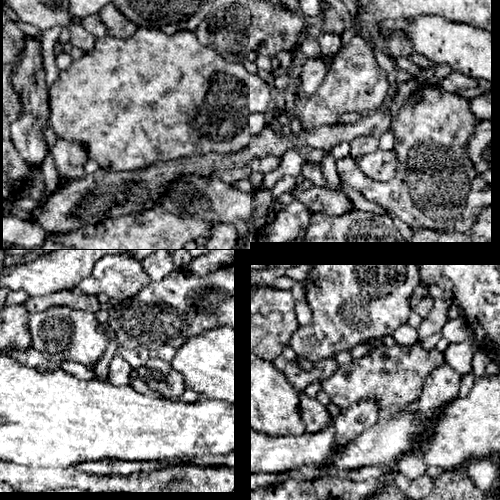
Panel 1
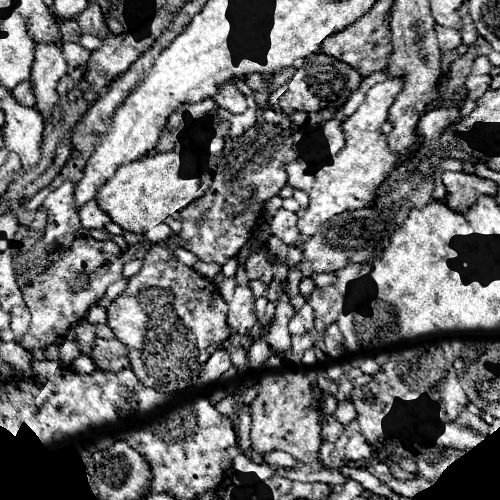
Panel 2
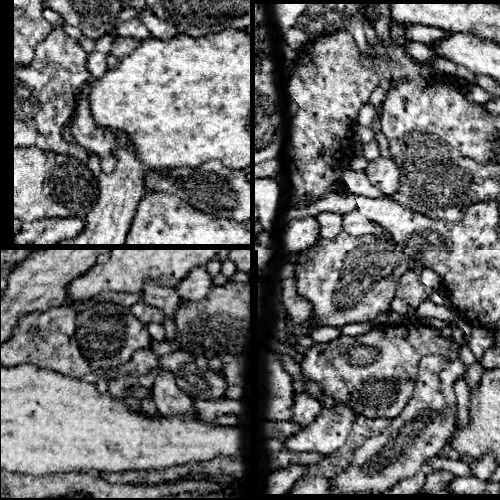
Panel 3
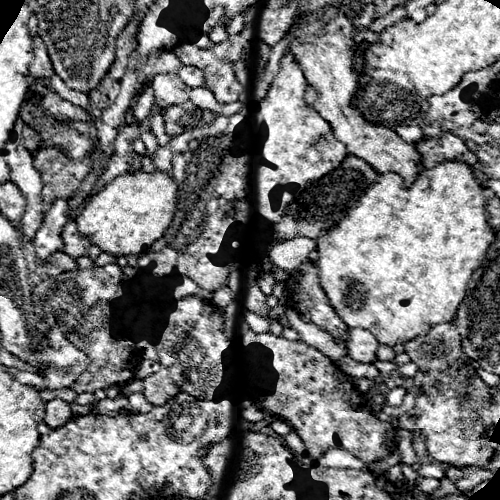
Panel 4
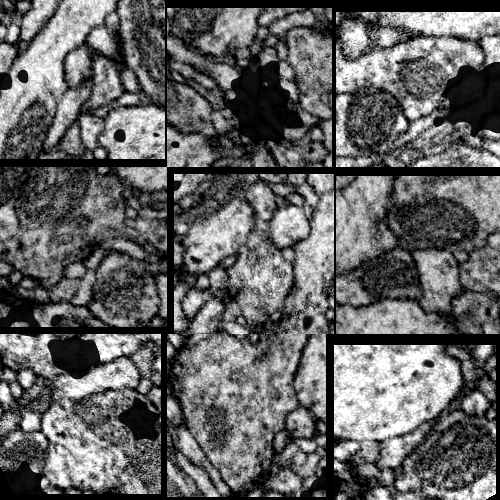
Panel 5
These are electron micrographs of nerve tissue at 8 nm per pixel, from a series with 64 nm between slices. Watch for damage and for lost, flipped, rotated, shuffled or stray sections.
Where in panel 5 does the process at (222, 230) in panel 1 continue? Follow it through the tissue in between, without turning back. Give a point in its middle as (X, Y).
(289, 225)

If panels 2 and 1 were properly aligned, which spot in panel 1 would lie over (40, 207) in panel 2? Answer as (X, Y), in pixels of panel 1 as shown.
(353, 462)

